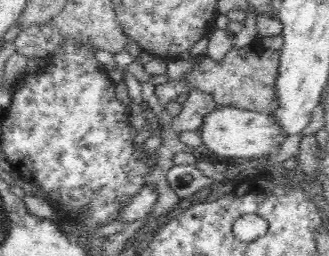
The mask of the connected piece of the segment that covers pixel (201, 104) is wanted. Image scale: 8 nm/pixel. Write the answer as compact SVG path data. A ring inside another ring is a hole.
M190 91L186 101L182 103L181 112L173 116L172 130L181 135L183 131L195 131L202 126L204 115L217 106L212 95L206 91Z

